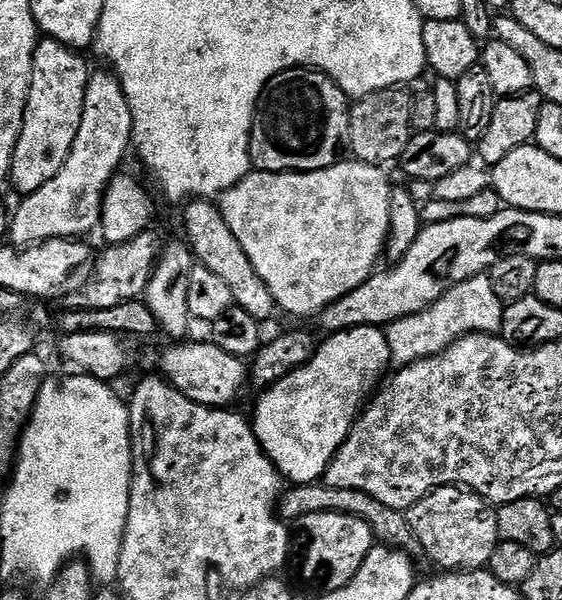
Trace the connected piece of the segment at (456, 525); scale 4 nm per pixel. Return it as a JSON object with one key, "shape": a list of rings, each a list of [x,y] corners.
{"shape":[[[441,486],[433,490],[427,498],[421,498],[418,503],[405,511],[410,522],[416,542],[422,545],[422,550],[432,561],[446,572],[465,572],[480,570],[490,565],[492,552],[499,544],[498,515],[495,507],[472,490],[460,486]]]}

